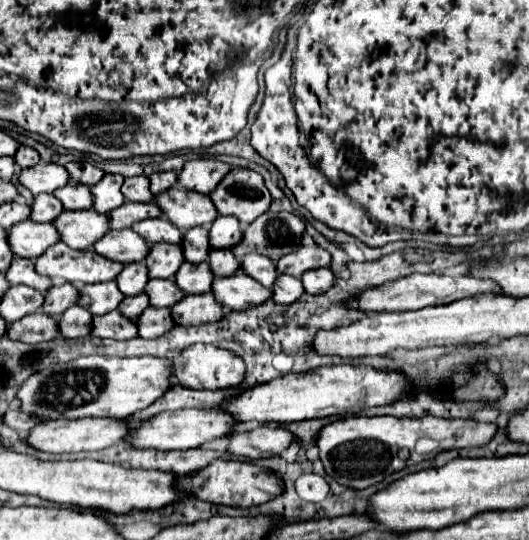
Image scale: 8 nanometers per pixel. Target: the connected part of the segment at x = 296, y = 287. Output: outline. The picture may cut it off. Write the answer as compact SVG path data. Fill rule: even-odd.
M279 274L277 284L273 284L271 292L273 292L273 296L271 296L273 302L277 302L277 304L293 304L305 290L303 290L303 284L301 284L299 278Z

